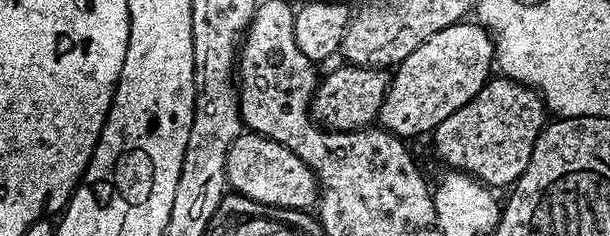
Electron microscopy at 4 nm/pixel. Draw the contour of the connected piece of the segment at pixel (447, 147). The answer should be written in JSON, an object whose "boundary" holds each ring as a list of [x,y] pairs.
{"boundary":[[[498,75],[487,80],[486,86],[472,100],[464,103],[464,107],[452,111],[448,119],[444,119],[433,129],[434,149],[444,164],[451,165],[448,166],[451,170],[469,174],[487,187],[495,187],[494,185],[510,187],[528,167],[528,159],[532,159],[532,147],[544,128],[542,113],[544,114],[544,102],[535,90]]]}

